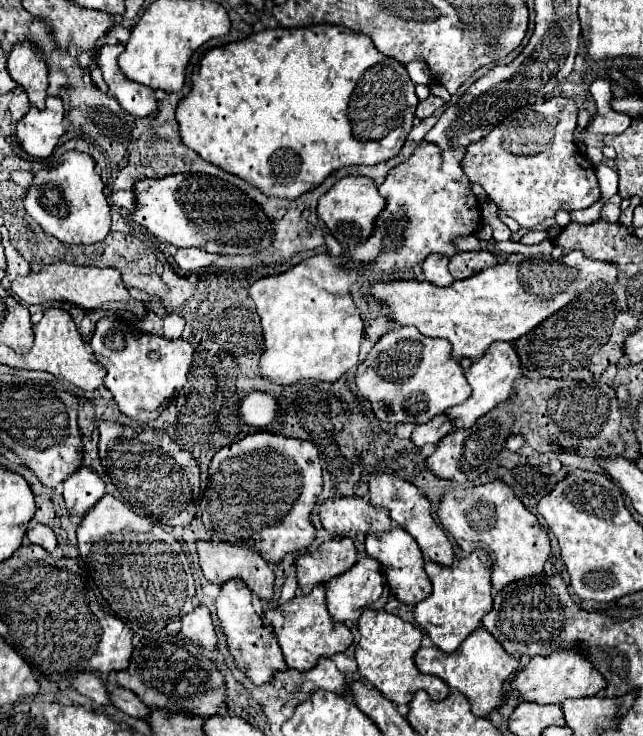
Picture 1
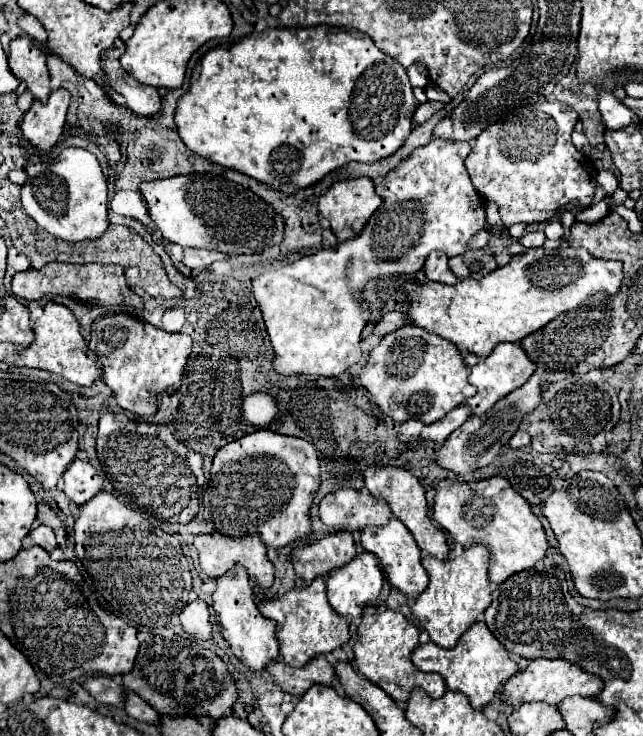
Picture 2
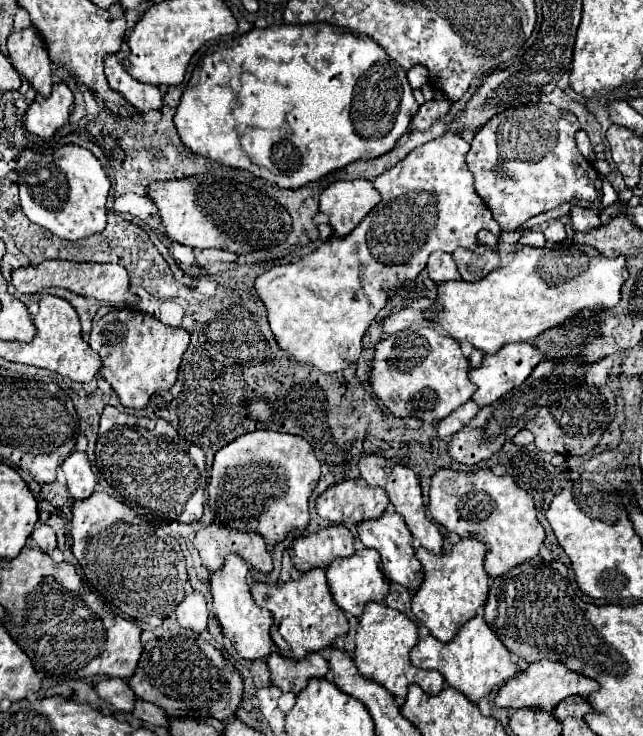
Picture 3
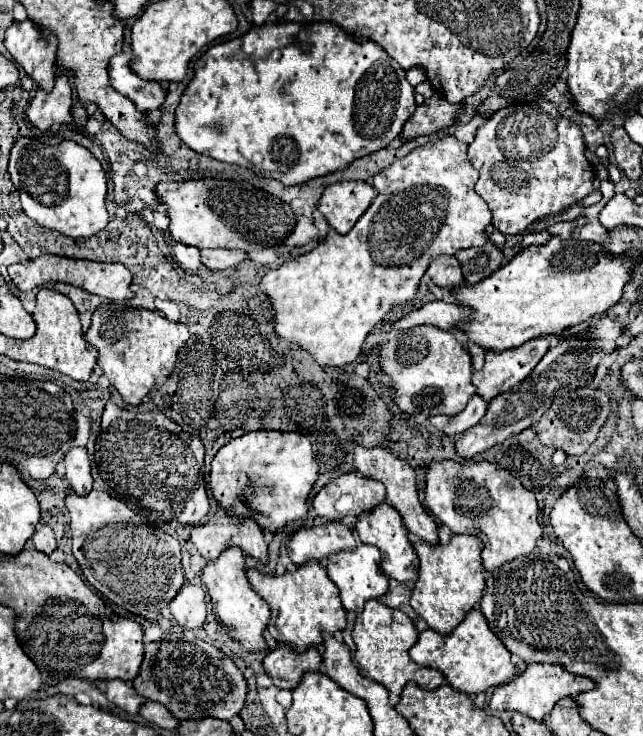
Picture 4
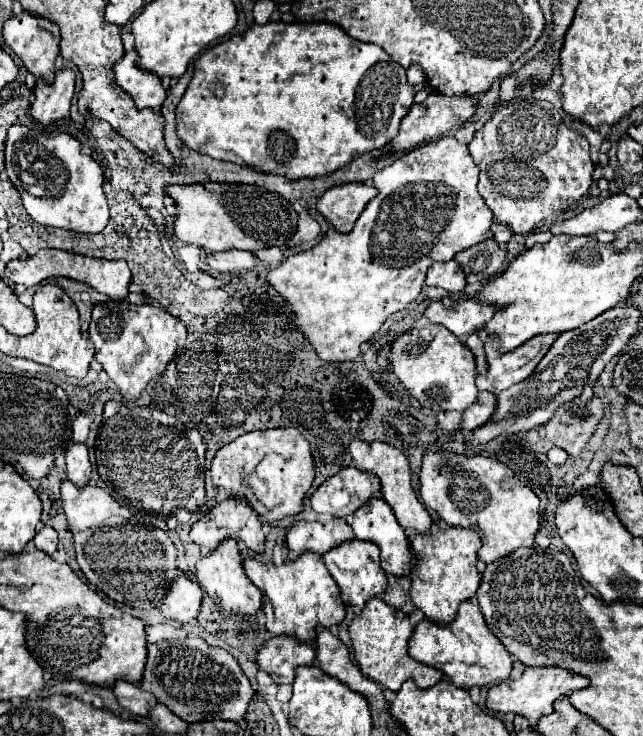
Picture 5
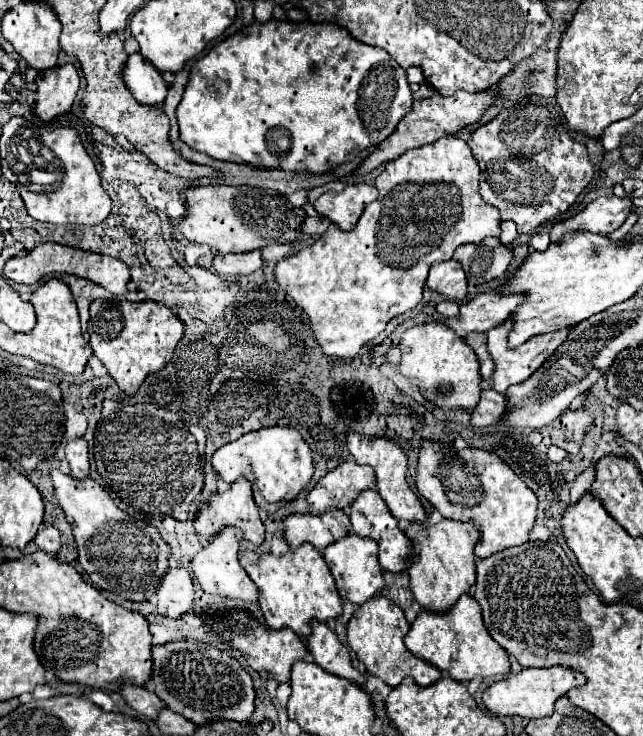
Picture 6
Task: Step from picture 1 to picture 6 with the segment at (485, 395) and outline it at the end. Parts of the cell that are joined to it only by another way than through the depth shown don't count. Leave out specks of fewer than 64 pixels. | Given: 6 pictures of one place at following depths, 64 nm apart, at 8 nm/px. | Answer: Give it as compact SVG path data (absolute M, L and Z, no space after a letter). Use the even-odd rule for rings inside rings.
M506 320L500 326L488 330L488 352L494 358L496 370L494 370L492 380L490 382L484 382L482 388L494 388L496 392L506 392L512 384L520 384L526 378L530 378L566 342L572 326L570 328L562 328L562 330L554 330L550 334L532 336L530 340L526 340L522 346L516 346L516 348L508 348L508 334L510 334L510 330L512 330L512 322L510 320Z

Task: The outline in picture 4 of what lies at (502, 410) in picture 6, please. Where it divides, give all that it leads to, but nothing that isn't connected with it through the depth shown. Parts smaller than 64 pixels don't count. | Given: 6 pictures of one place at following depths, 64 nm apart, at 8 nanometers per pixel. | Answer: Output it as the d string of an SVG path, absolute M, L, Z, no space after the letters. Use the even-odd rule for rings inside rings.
M474 396L474 398L468 402L468 406L466 406L460 414L456 414L456 416L452 418L452 422L444 428L444 434L448 434L448 436L458 436L458 434L462 434L464 430L476 426L476 424L484 418L484 414L486 414L486 410L488 410L488 404L490 404L490 402L484 400L482 396Z

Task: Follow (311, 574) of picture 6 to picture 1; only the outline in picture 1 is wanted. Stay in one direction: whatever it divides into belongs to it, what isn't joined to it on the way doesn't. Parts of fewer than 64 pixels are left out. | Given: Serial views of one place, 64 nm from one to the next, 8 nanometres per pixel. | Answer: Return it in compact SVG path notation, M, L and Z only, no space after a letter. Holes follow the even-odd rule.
M316 584L310 594L294 596L276 608L270 608L268 612L262 614L262 620L264 624L274 626L274 634L282 648L288 668L296 670L314 668L320 656L332 656L336 652L344 652L352 644L352 632L348 630L348 626L344 622L336 622L326 608L324 584Z

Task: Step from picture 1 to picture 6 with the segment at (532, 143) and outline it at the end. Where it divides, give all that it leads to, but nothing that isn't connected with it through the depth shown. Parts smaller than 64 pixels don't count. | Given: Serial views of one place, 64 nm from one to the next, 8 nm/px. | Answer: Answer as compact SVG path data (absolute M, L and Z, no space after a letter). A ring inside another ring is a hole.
M528 98L520 100L512 108L504 108L492 122L480 126L470 136L468 144L480 164L480 194L484 202L498 208L502 220L514 220L520 234L530 234L558 214L564 214L594 176L594 166L588 160L586 148L574 142L562 120L558 104L550 98Z

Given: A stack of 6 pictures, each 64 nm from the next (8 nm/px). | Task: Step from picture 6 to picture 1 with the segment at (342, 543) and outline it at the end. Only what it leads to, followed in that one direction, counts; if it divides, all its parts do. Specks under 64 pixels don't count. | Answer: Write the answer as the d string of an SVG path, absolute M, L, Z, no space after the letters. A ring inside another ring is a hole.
M370 556L360 558L348 572L332 578L332 582L326 584L328 610L330 610L330 616L338 622L356 622L364 608L382 610L384 604L388 602L388 596L390 596L390 588L386 584L380 562L370 558Z

